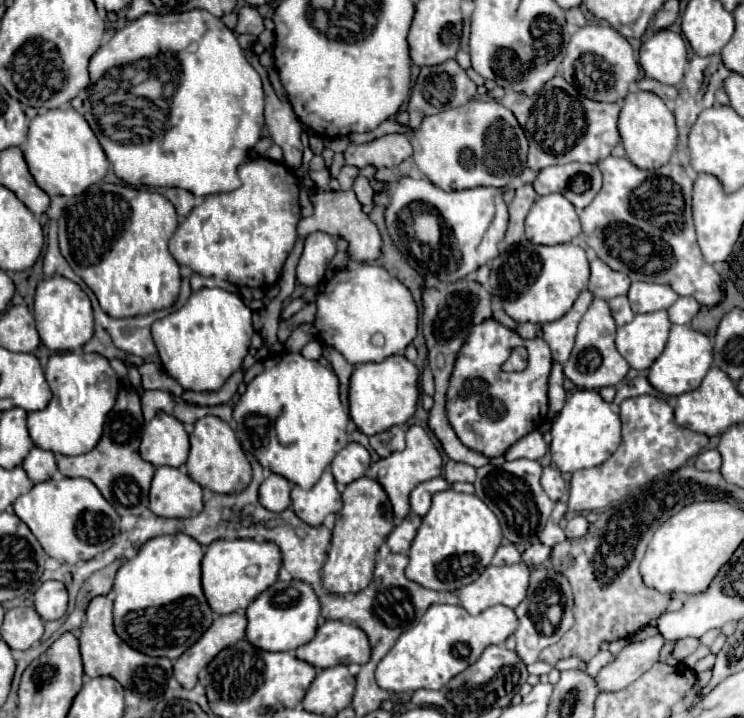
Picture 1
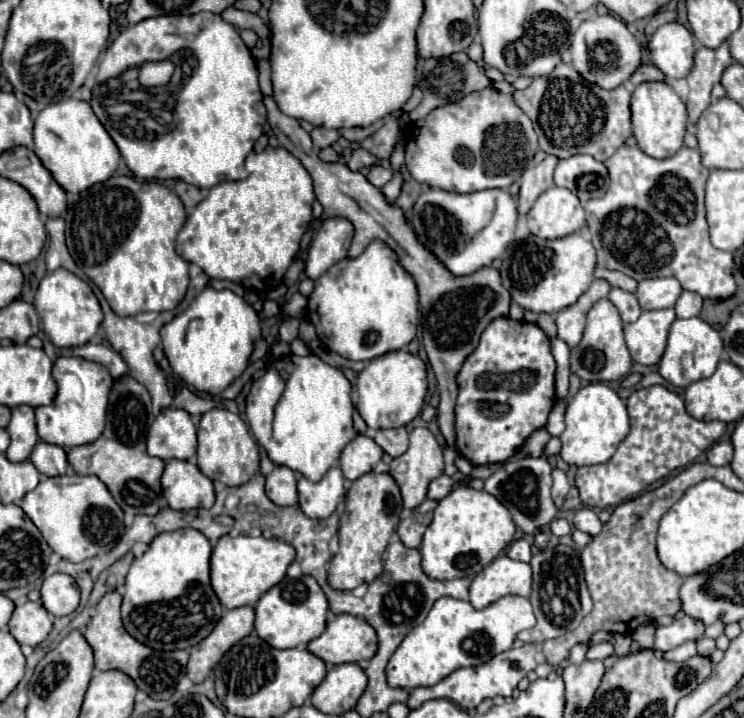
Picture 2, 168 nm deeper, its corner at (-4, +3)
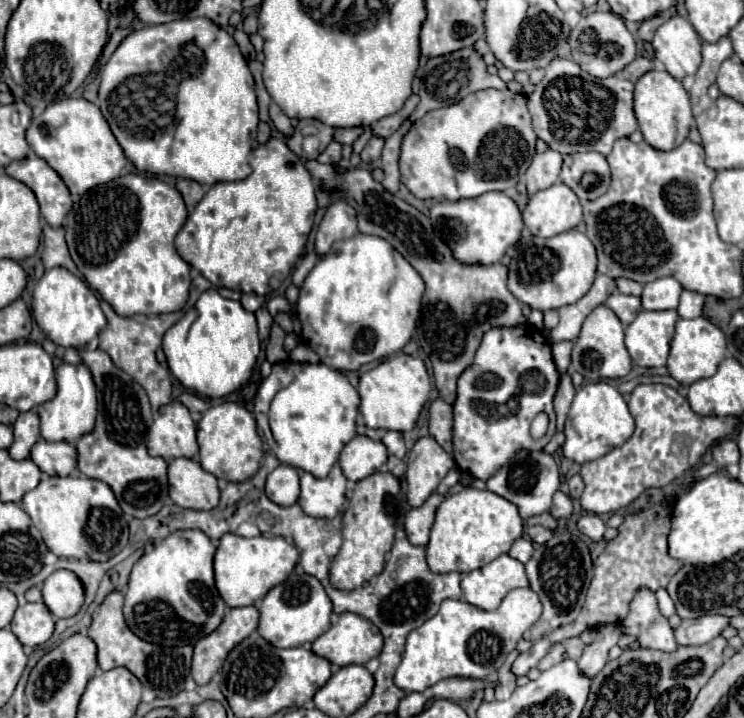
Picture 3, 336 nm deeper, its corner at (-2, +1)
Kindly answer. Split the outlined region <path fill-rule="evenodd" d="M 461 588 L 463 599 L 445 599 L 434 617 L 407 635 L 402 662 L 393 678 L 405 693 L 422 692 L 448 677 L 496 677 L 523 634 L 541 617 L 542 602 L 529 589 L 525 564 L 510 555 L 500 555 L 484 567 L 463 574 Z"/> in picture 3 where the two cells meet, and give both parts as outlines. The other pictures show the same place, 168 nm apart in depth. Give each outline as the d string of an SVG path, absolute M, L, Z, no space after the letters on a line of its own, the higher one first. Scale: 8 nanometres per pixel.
M503 554L494 561L470 573L461 580L463 600L474 607L492 611L512 589L529 588L525 564Z
M529 588L512 589L500 602L500 606L492 611L480 610L463 599L460 601L445 599L434 617L407 635L402 662L398 664L393 681L405 693L412 693L422 692L448 677L473 679L496 677L498 669L502 667L508 655L516 649L520 639L523 639L523 634L541 617L542 610L541 599Z

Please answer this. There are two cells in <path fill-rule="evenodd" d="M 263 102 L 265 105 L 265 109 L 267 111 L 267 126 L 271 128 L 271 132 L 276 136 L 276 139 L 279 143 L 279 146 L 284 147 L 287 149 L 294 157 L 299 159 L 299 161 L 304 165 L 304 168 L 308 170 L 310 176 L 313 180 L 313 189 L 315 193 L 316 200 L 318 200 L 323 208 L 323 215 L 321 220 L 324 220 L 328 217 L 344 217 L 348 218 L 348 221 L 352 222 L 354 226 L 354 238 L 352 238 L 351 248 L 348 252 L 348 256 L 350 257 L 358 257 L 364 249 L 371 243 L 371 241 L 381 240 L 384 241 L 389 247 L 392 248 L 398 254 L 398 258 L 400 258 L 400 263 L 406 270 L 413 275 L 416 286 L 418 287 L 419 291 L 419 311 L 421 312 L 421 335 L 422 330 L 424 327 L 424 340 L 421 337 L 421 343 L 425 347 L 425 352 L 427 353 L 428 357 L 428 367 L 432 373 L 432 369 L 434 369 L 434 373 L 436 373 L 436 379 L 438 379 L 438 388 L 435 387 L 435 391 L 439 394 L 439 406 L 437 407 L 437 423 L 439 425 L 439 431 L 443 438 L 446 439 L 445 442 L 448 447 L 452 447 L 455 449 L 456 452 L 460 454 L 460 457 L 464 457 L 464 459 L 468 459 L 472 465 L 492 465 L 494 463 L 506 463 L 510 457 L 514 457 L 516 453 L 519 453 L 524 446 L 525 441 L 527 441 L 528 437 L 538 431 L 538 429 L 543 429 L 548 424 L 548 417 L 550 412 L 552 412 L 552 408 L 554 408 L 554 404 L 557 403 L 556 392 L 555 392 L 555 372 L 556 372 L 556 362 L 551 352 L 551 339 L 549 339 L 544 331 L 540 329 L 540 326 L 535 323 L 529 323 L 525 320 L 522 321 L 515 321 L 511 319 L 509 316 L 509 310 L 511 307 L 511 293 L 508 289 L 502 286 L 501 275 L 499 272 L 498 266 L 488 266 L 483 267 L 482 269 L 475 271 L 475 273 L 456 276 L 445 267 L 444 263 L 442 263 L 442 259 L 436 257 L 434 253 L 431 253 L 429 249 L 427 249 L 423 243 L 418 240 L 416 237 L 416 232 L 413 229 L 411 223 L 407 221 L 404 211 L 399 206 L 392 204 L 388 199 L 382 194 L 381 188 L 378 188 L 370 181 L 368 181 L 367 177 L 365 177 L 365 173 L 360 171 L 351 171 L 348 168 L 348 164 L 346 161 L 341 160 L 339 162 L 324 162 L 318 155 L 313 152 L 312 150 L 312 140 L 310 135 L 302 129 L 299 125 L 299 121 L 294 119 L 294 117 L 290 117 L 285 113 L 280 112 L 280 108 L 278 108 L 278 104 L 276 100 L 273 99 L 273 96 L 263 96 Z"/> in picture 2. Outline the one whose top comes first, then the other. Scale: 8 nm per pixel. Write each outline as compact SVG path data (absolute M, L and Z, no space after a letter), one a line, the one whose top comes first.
M263 96L263 102L267 111L267 126L271 128L271 132L276 136L279 146L284 147L284 149L287 149L294 157L299 159L312 177L316 200L321 203L323 208L321 220L338 216L348 218L348 221L352 222L355 233L354 238L352 238L348 256L358 257L371 241L381 240L398 254L401 265L413 275L419 291L419 311L422 316L421 335L424 327L424 340L421 337L421 343L425 347L425 352L428 355L428 367L431 373L432 369L434 369L436 379L438 379L438 388L435 387L435 391L439 394L439 406L437 407L436 417L437 423L441 435L446 439L445 442L447 446L455 449L455 406L459 393L457 384L458 372L462 370L465 359L478 347L480 336L484 329L488 327L488 324L497 318L507 318L509 316L508 313L512 303L511 293L502 286L498 266L483 267L475 271L475 273L462 276L456 276L456 274L451 273L450 270L445 267L444 263L442 263L442 259L436 257L434 253L431 253L429 249L418 240L416 232L414 232L415 230L411 223L407 221L402 208L388 201L385 195L382 194L381 188L372 185L367 177L365 177L365 173L351 171L351 169L348 168L347 162L344 160L339 162L322 161L322 159L313 152L311 137L304 128L302 129L299 121L294 119L294 117L281 113L273 96Z
M500 317L488 324L480 336L478 347L465 359L462 370L458 372L457 384L459 393L455 406L455 450L460 454L460 457L468 459L472 465L492 465L494 463L506 463L510 457L514 457L519 453L524 446L528 437L543 429L548 424L548 417L554 404L557 403L555 392L555 372L556 362L551 352L551 339L549 339L540 326L535 323L529 323L525 320L515 321L510 317Z

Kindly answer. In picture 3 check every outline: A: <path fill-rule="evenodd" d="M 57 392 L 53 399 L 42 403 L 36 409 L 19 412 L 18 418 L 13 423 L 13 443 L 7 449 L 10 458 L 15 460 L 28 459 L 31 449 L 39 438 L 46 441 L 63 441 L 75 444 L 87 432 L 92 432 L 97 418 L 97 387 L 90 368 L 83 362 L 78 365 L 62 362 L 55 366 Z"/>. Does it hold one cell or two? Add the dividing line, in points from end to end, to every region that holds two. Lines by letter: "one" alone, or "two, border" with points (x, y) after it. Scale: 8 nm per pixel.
A: two, border (36, 409), (39, 420), (39, 435), (41, 437)

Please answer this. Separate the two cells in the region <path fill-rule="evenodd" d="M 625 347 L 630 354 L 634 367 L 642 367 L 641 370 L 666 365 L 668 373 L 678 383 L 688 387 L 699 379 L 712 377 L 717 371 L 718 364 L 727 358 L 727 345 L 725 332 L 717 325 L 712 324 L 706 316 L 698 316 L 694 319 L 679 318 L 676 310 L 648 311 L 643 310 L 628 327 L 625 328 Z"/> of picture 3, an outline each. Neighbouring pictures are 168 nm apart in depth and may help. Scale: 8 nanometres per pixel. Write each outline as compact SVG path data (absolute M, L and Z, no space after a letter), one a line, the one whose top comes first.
M643 310L638 313L638 316L628 327L625 328L625 347L630 354L631 362L633 362L634 367L642 367L641 370L653 367L662 367L666 365L666 360L669 355L670 342L675 331L675 323L679 319L676 310L661 310L661 311L648 311Z
M706 316L694 319L679 318L675 323L666 367L673 379L688 387L699 379L712 377L717 371L718 364L727 356L725 332L712 324Z

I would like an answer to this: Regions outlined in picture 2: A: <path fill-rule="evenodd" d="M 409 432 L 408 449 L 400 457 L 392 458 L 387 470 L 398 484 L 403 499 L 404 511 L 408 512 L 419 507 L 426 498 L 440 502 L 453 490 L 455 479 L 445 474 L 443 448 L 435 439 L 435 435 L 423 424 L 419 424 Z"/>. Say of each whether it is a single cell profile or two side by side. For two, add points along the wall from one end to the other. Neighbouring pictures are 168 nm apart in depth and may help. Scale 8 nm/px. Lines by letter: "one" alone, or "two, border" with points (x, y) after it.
A: two, border (444, 474), (440, 474), (429, 484), (427, 487), (427, 497)

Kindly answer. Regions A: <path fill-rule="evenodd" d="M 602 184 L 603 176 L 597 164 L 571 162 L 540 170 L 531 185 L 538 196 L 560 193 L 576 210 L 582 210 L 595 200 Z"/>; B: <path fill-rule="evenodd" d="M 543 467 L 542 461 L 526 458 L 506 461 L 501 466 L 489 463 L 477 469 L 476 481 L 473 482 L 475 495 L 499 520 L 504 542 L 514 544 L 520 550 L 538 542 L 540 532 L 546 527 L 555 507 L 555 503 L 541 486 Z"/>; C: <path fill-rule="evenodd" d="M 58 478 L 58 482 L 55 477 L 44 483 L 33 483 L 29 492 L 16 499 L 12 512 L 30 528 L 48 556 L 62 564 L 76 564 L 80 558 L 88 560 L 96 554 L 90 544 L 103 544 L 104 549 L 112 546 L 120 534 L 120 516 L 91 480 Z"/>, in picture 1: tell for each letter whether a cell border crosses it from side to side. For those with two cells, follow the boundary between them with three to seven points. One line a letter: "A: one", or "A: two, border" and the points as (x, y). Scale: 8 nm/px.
A: one
B: one
C: one

